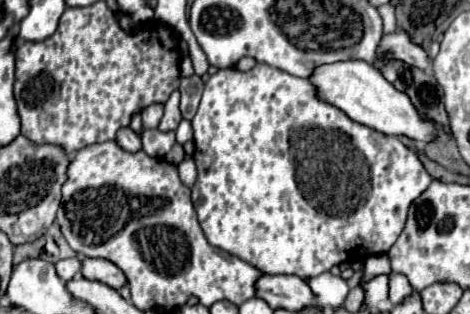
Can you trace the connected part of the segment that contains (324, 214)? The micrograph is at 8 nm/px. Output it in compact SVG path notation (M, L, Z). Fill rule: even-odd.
M257 63L251 71L239 71L239 69L219 69L215 75L209 77L205 83L205 91L199 103L199 109L193 117L193 131L195 131L195 163L197 163L197 181L193 185L193 207L197 211L199 223L203 227L203 233L207 241L231 255L241 257L249 265L257 267L263 273L287 273L297 275L301 279L317 277L325 271L329 271L333 265L349 263L355 259L365 259L371 255L387 253L397 237L401 235L407 211L411 203L429 187L433 181L431 175L423 169L419 157L407 149L399 137L389 137L383 133L375 133L373 129L367 129L365 125L359 125L351 121L341 109L321 101L317 97L315 85L311 85L309 79L293 77L289 73L283 73L281 69Z

